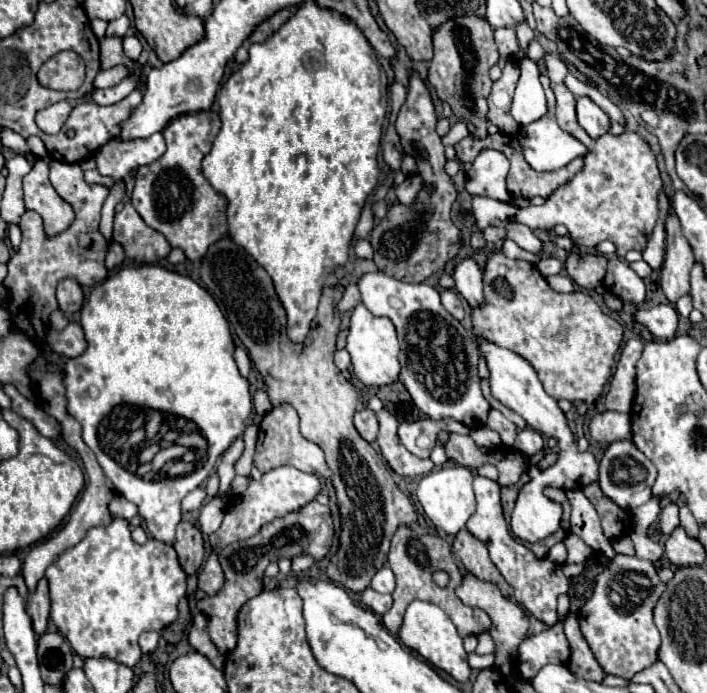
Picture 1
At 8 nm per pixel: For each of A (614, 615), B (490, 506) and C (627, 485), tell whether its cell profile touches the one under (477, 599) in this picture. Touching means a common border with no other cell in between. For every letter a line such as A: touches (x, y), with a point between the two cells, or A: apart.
A: apart
B: touches (521, 606)
C: apart

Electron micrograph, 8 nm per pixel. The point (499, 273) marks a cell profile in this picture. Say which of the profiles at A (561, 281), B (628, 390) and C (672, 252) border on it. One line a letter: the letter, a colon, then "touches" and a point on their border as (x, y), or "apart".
A: touches (554, 289)
B: touches (606, 387)
C: apart

